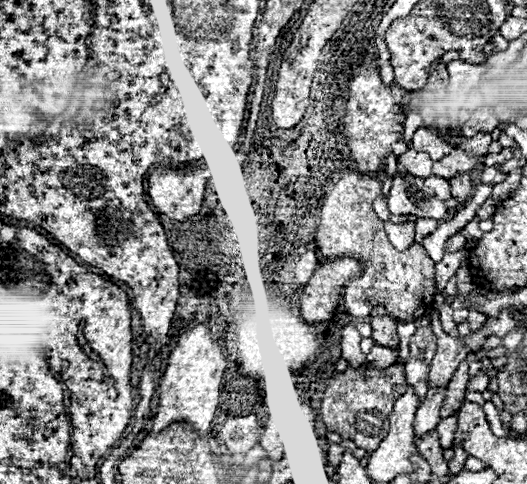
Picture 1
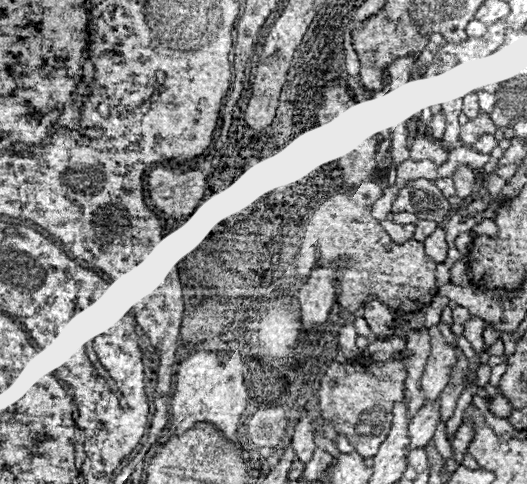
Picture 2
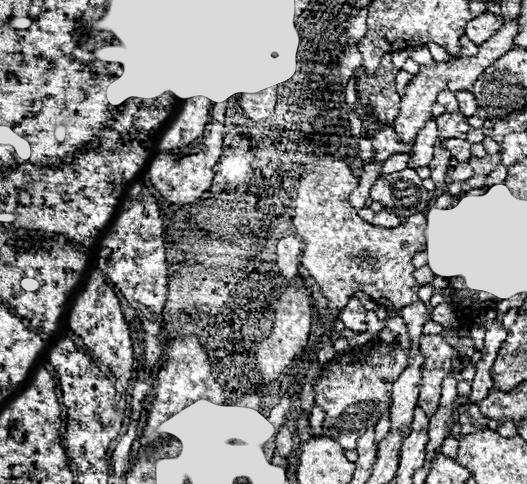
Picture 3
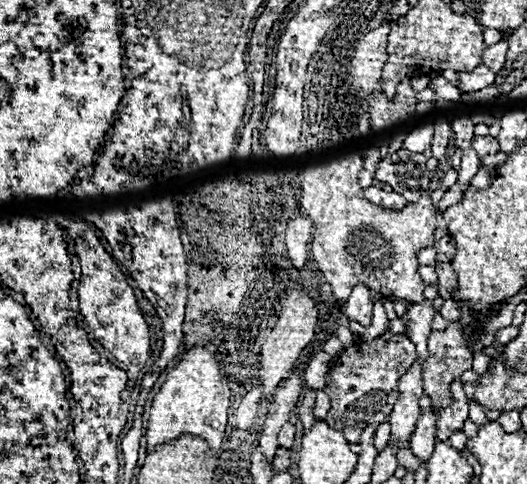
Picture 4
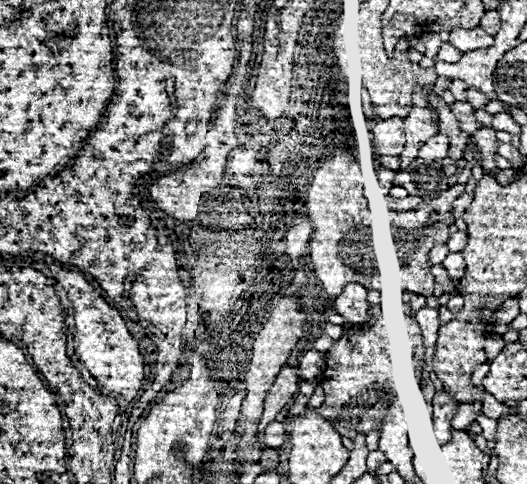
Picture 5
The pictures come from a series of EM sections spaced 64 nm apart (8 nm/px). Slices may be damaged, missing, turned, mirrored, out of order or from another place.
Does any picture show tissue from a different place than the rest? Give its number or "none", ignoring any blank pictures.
none

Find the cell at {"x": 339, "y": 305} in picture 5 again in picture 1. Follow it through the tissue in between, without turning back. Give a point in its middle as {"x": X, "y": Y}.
{"x": 385, "y": 334}

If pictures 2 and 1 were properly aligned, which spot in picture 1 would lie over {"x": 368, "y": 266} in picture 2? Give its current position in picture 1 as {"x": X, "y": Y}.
{"x": 372, "y": 270}

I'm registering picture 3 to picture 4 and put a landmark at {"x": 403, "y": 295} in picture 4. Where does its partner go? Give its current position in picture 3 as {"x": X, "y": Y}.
{"x": 396, "y": 299}

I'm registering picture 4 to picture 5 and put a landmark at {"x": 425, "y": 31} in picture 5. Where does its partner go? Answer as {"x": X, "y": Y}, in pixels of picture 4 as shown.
{"x": 427, "y": 66}

